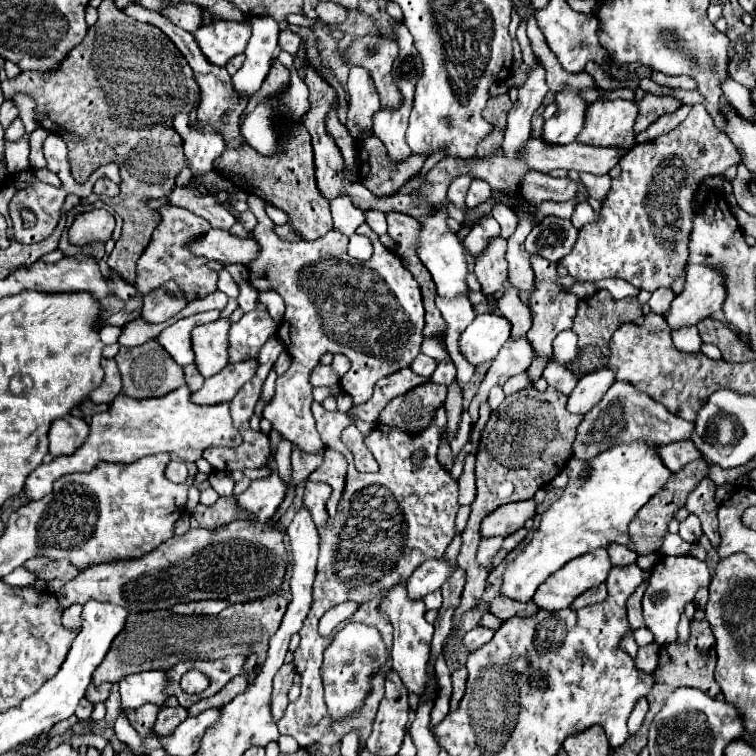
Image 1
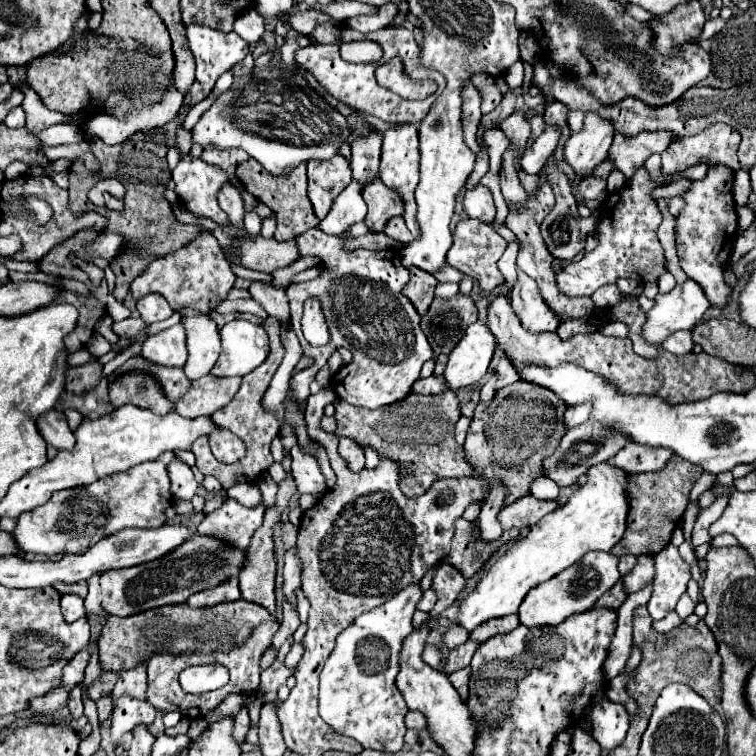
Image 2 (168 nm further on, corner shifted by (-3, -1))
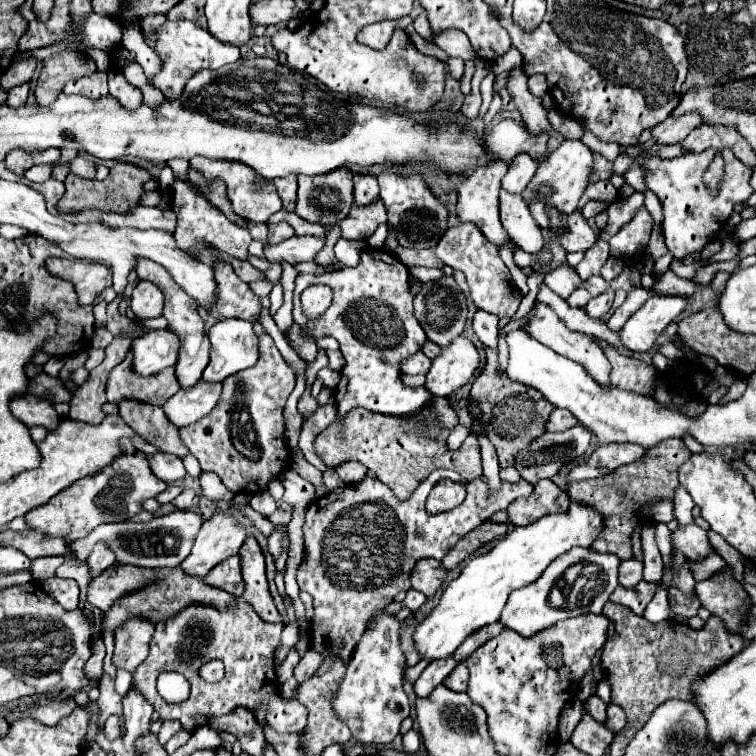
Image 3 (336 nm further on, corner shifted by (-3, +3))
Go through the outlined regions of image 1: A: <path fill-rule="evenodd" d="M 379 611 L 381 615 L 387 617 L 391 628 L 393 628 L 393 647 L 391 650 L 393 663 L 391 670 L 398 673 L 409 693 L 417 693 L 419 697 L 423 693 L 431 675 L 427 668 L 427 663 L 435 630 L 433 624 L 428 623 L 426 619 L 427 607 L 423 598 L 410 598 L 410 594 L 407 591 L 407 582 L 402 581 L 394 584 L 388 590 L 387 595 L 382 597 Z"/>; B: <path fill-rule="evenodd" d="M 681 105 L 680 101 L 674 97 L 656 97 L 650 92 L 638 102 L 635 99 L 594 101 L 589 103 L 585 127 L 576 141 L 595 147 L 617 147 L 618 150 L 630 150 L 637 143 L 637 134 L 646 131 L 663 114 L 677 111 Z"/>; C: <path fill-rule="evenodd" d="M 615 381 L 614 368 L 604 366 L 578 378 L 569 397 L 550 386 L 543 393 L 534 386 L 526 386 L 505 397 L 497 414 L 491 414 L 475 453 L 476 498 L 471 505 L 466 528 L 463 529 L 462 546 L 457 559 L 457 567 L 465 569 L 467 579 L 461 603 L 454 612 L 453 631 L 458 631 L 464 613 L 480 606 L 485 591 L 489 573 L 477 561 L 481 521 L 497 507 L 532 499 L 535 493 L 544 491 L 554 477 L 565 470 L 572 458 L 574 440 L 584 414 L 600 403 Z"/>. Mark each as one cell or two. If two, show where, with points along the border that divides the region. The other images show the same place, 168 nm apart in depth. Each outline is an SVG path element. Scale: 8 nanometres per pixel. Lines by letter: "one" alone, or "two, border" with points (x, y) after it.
A: one
B: two, border (638, 102), (637, 116), (633, 125), (633, 131), (636, 134)
C: two, border (568, 397), (566, 407), (571, 412), (583, 415)

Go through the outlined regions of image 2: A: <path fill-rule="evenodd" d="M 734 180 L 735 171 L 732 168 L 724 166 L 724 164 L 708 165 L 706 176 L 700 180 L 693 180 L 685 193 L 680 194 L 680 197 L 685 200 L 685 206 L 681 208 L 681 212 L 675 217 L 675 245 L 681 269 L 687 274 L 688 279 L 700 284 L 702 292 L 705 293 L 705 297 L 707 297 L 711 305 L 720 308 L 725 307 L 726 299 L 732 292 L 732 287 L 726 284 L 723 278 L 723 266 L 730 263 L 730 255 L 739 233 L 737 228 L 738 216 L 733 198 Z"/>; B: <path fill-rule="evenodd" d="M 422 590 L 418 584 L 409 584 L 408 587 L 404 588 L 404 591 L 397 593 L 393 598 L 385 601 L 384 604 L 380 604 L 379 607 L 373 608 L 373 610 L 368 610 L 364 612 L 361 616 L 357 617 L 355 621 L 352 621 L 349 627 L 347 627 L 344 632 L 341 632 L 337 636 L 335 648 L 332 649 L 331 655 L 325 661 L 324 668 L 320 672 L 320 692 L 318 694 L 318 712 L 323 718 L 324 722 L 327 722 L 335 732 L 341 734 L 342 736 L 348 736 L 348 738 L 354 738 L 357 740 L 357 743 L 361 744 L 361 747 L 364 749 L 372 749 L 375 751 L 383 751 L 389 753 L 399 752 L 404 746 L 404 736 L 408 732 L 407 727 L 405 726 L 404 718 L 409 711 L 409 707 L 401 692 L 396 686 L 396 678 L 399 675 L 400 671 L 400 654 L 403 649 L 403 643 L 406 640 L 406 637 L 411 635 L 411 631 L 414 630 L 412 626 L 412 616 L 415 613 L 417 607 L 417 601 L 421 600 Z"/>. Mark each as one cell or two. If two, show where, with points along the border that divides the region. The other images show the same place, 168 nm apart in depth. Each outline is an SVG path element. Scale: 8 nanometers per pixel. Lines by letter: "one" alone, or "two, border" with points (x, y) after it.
A: one
B: one

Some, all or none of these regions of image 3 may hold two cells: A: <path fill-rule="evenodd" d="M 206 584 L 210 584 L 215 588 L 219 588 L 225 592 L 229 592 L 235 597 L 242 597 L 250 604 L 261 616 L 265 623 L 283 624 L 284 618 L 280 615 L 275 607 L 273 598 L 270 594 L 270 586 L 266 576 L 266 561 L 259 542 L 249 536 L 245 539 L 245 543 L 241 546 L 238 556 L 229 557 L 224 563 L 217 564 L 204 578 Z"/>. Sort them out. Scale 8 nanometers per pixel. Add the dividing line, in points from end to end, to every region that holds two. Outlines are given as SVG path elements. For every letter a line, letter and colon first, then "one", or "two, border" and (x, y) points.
A: two, border (239, 555), (243, 581), (242, 596)

